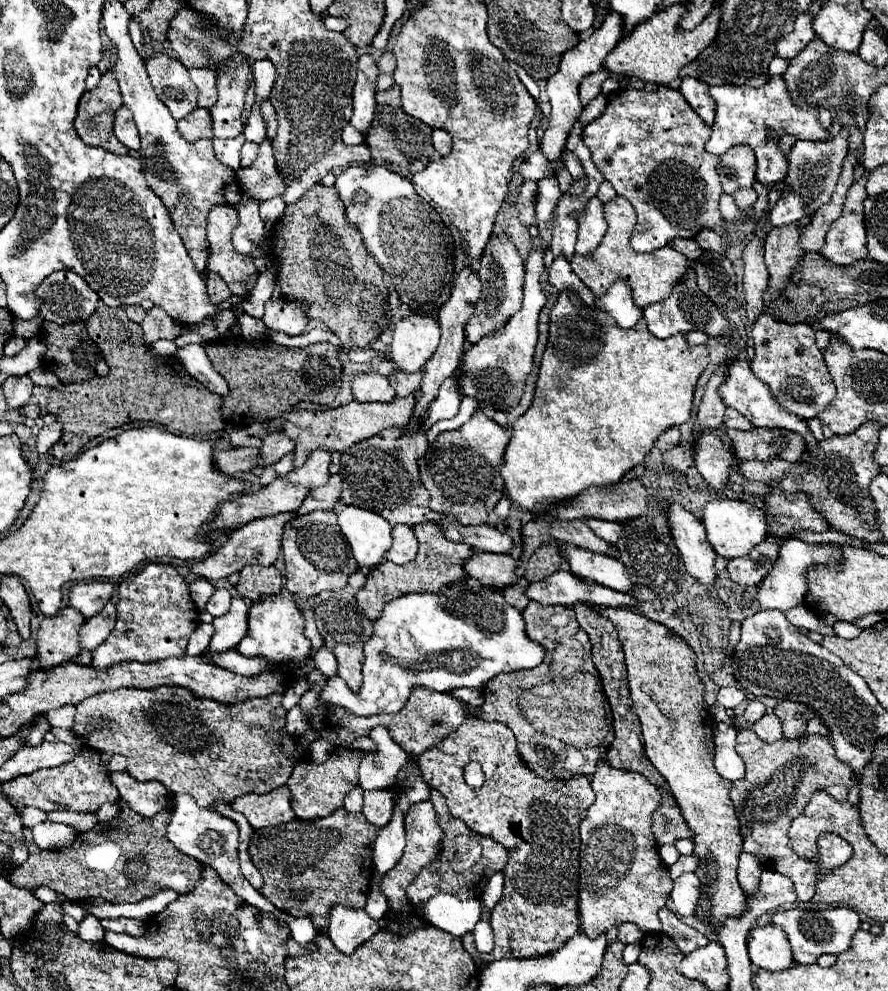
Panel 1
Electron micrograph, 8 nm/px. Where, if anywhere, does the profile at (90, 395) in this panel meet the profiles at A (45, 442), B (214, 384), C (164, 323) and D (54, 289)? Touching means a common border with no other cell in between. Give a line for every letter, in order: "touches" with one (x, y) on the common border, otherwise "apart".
A: touches (61, 435)
B: touches (196, 378)
C: touches (143, 334)
D: touches (94, 310)

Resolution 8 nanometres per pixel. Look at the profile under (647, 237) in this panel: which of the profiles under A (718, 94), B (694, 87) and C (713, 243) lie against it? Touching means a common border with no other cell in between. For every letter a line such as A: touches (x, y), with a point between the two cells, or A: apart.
A: touches (706, 142)
B: touches (693, 109)
C: touches (703, 229)

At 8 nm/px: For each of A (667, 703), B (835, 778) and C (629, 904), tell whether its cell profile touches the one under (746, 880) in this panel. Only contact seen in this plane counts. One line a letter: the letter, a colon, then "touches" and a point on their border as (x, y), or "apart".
A: touches (737, 875)
B: touches (755, 856)
C: apart

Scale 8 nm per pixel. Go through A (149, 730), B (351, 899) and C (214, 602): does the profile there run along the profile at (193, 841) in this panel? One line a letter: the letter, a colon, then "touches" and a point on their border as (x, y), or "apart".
A: touches (194, 800)
B: touches (288, 913)
C: apart

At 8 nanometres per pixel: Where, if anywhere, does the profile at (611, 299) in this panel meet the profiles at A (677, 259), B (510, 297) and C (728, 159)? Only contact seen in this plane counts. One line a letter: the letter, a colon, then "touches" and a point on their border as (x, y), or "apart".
A: touches (628, 285)
B: apart
C: apart

